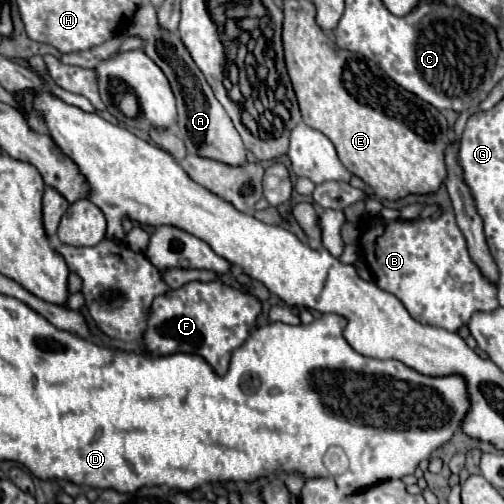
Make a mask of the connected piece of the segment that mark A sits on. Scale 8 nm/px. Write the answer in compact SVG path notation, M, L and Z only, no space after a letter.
M140 5L136 11L136 27L128 29L130 35L140 35L146 41L146 53L154 59L154 63L164 71L170 81L170 87L178 99L178 135L186 143L188 153L220 161L224 165L240 167L246 163L246 147L234 129L230 117L226 115L224 107L214 97L208 81L204 79L202 71L192 61L190 53L182 45L180 37L164 31L156 23L156 7L154 5Z

